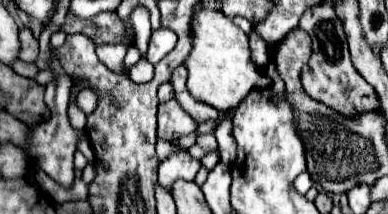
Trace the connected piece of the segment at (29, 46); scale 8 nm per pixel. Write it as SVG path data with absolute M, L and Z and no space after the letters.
M22 30L20 32L20 42L22 42L20 58L24 62L36 62L36 58L38 58L38 40L32 36L32 32L30 30Z

